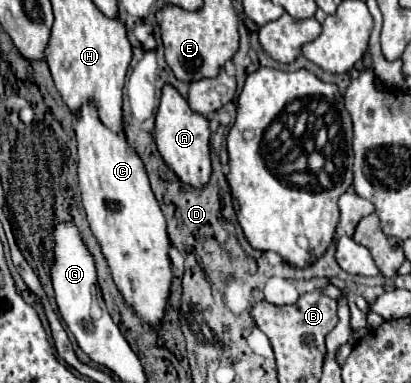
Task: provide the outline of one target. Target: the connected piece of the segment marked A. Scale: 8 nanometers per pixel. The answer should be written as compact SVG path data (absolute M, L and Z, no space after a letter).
M163 86L163 96L159 110L155 114L155 142L159 148L159 154L165 158L165 164L181 178L181 182L201 188L211 176L211 148L209 148L209 122L205 116L193 112L187 104L187 100L171 86Z

